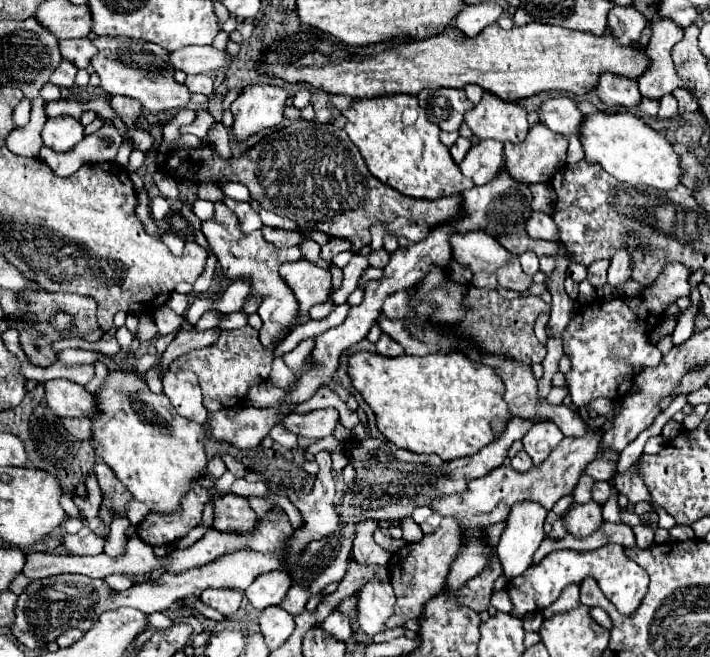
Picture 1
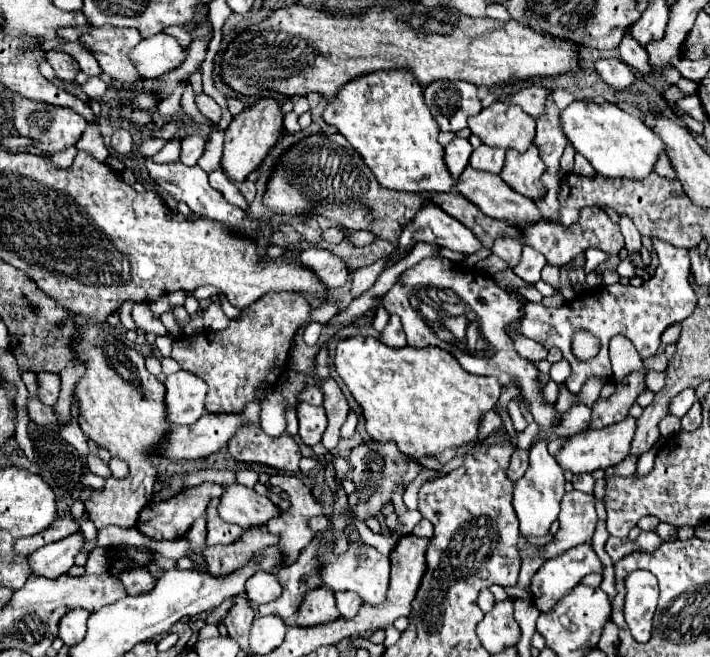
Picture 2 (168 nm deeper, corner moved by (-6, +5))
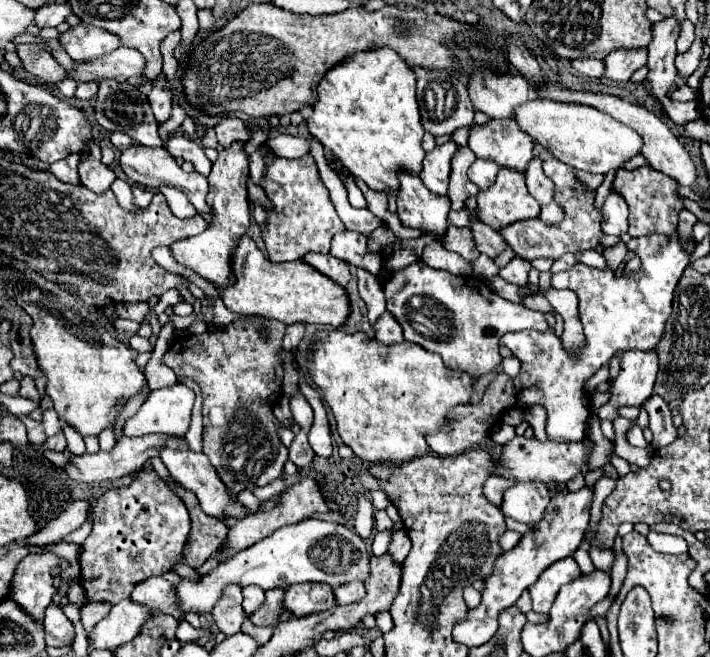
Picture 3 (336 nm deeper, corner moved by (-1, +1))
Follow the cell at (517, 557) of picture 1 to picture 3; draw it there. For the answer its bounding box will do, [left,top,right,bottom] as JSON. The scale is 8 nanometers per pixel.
[500,482,550,526]

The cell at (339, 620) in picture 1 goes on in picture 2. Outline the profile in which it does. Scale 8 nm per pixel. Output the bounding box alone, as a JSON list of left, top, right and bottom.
[335,592,363,620]

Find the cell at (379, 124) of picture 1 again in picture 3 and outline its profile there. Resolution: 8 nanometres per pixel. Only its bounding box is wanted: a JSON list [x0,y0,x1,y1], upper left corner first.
[306,48,424,190]

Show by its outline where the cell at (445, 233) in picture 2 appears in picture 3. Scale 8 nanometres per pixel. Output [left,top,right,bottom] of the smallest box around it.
[398,172,448,240]

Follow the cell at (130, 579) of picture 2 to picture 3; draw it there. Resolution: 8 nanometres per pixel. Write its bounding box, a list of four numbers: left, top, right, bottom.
[132,578,184,622]

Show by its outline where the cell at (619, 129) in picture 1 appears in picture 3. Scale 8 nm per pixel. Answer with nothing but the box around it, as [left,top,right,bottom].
[514,98,642,174]

